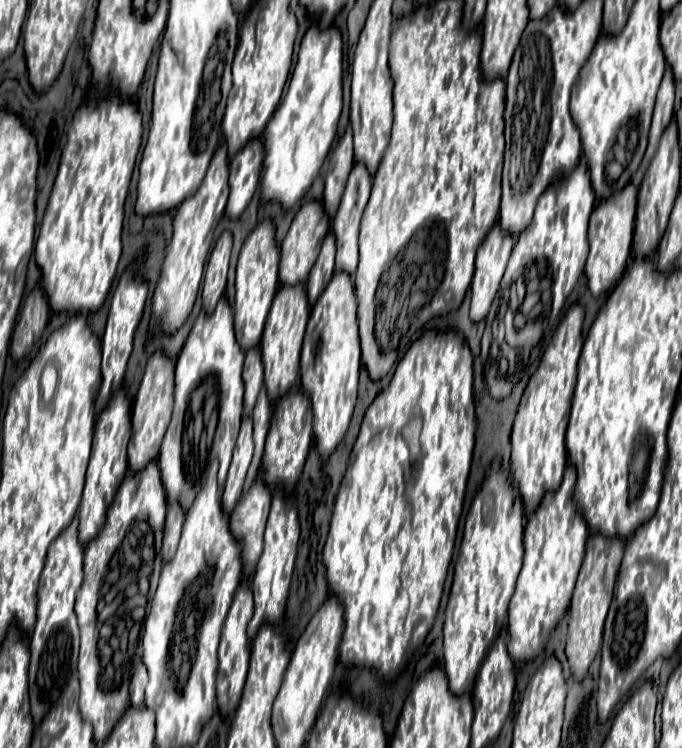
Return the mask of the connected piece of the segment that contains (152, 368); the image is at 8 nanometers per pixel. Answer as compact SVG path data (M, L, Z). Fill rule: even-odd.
M155 352L145 368L139 392L133 402L133 434L129 442L129 470L131 472L141 472L147 464L155 462L159 456L161 440L165 436L165 428L169 426L171 412L173 412L173 372L175 372L175 362L169 360L165 354Z

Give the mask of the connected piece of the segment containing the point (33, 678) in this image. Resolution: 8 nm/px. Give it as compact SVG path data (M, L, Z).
M73 520L49 546L47 562L37 590L37 626L29 644L31 646L29 696L35 726L39 726L49 708L57 704L63 688L67 686L69 676L77 672L79 626L73 606L81 582L83 582L83 546L77 538L77 520Z

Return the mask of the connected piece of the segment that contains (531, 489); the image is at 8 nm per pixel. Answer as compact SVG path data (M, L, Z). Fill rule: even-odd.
M575 304L547 346L537 372L531 376L525 394L521 398L515 424L511 432L511 476L523 498L525 512L533 514L533 508L541 504L541 496L549 490L557 490L563 480L567 464L565 430L571 412L571 398L577 382L577 362L583 348L583 308Z

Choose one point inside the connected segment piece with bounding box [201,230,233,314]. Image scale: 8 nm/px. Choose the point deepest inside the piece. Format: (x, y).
(215, 281)

